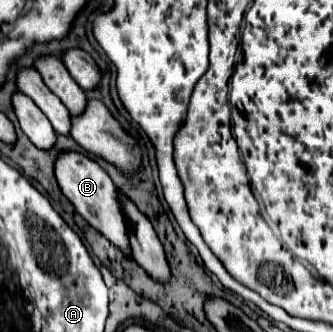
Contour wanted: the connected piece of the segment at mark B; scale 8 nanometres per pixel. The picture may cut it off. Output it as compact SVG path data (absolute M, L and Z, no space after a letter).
M61 151L55 159L53 165L55 171L55 179L63 191L63 195L75 205L77 213L91 225L95 227L99 233L103 233L113 245L121 247L125 255L131 255L129 243L127 243L127 233L125 233L125 217L117 205L117 193L115 193L115 185L109 179L109 175L101 169L101 165L93 159L89 159L83 153L77 151Z

